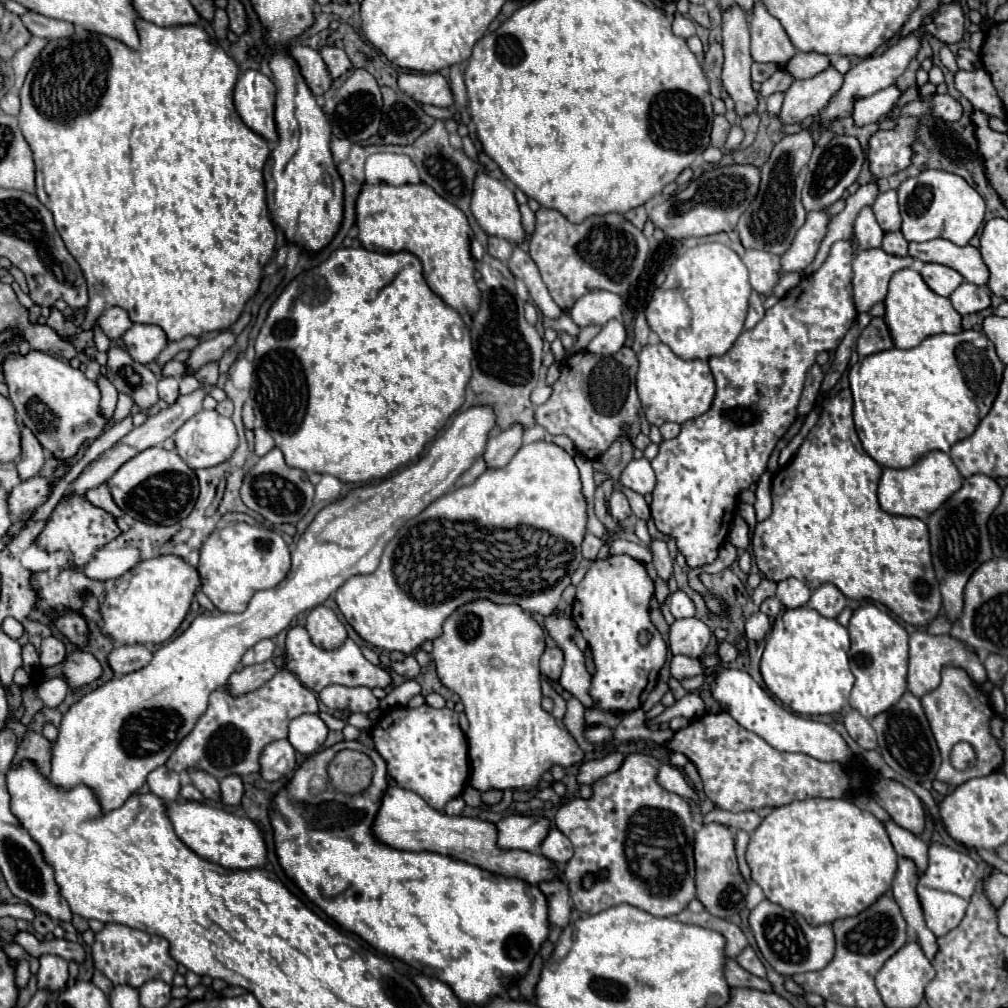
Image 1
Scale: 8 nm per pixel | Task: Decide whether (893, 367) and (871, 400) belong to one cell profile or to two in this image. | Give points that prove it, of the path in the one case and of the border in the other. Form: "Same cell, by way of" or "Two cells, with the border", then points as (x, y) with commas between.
Same cell, by way of (887, 363), (878, 393)

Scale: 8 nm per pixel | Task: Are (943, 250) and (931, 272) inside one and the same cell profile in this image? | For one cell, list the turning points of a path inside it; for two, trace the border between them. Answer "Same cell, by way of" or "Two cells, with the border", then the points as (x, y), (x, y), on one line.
Two cells, with the border (920, 263), (940, 263), (940, 265), (951, 267), (964, 277), (965, 282)

